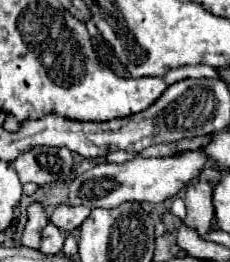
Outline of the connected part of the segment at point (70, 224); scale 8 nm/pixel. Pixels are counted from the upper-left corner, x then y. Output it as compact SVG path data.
M61 204L55 208L53 216L51 216L51 222L63 230L63 232L73 232L77 230L91 214L91 208L87 206L67 206L67 204Z

